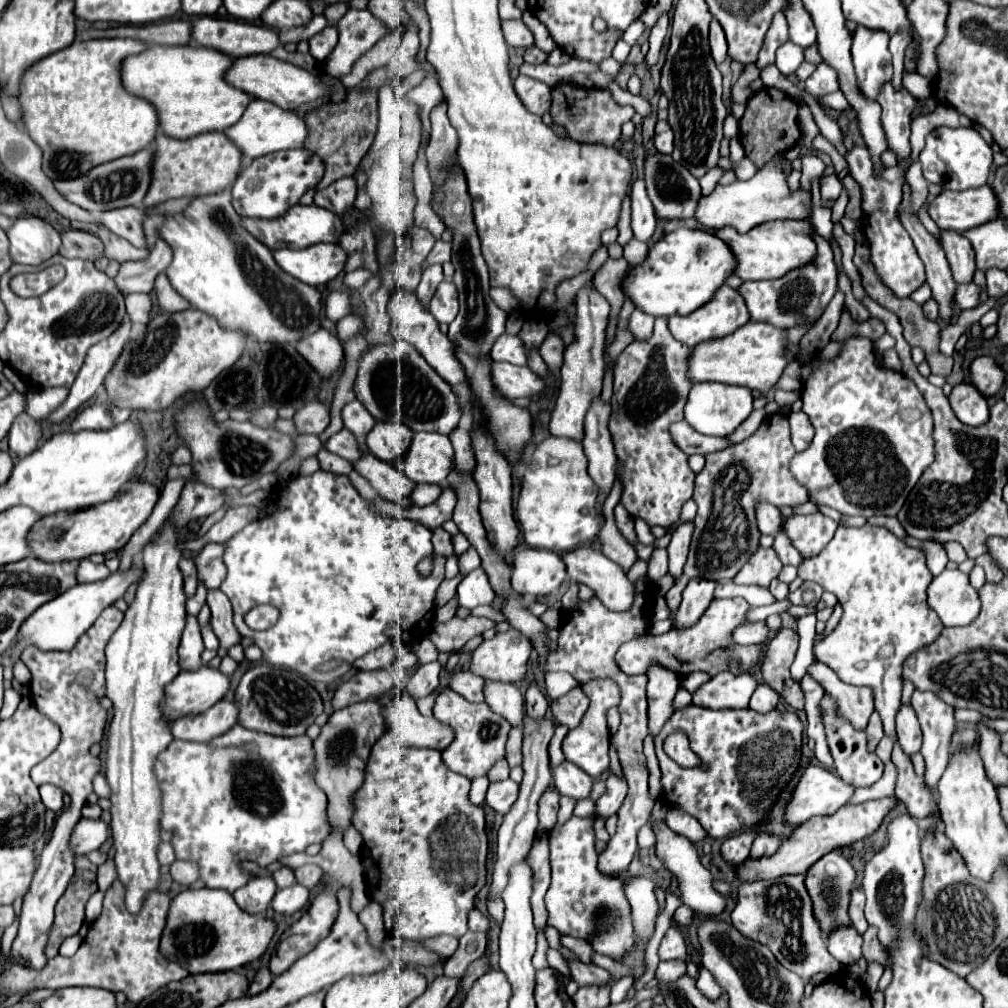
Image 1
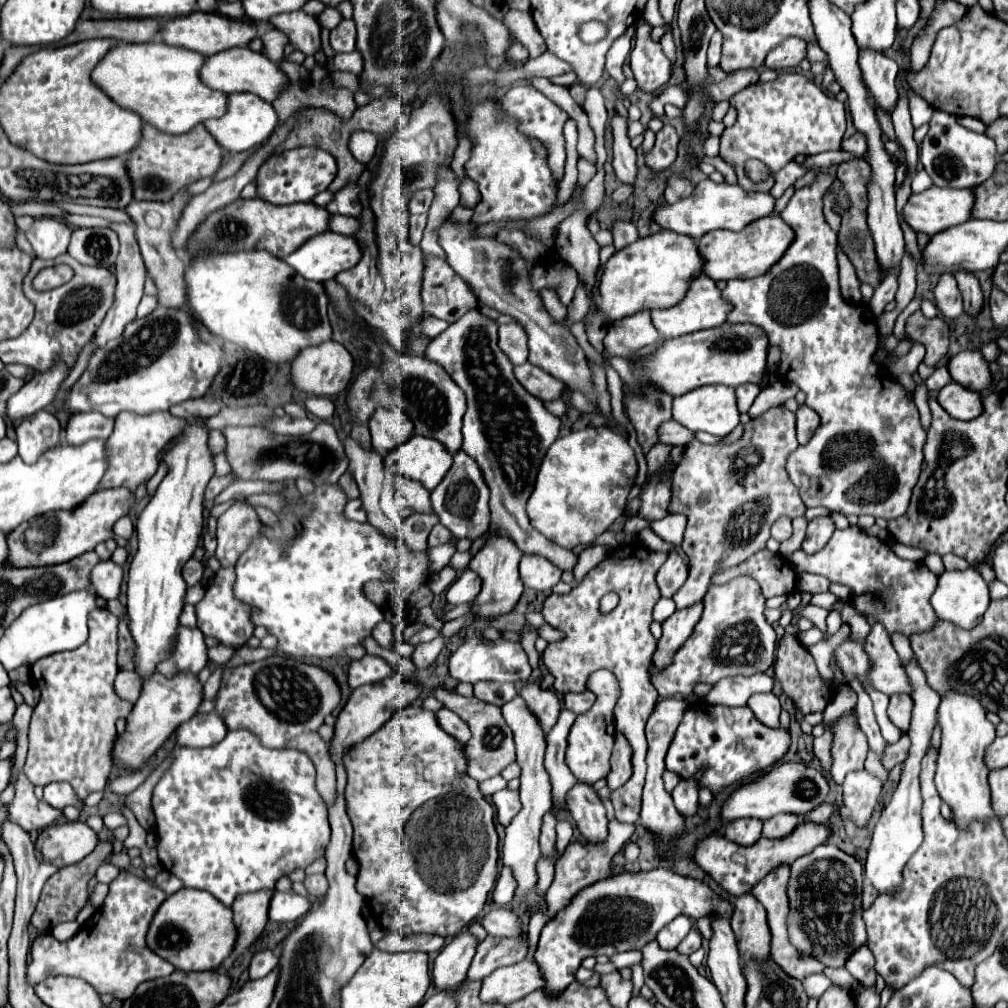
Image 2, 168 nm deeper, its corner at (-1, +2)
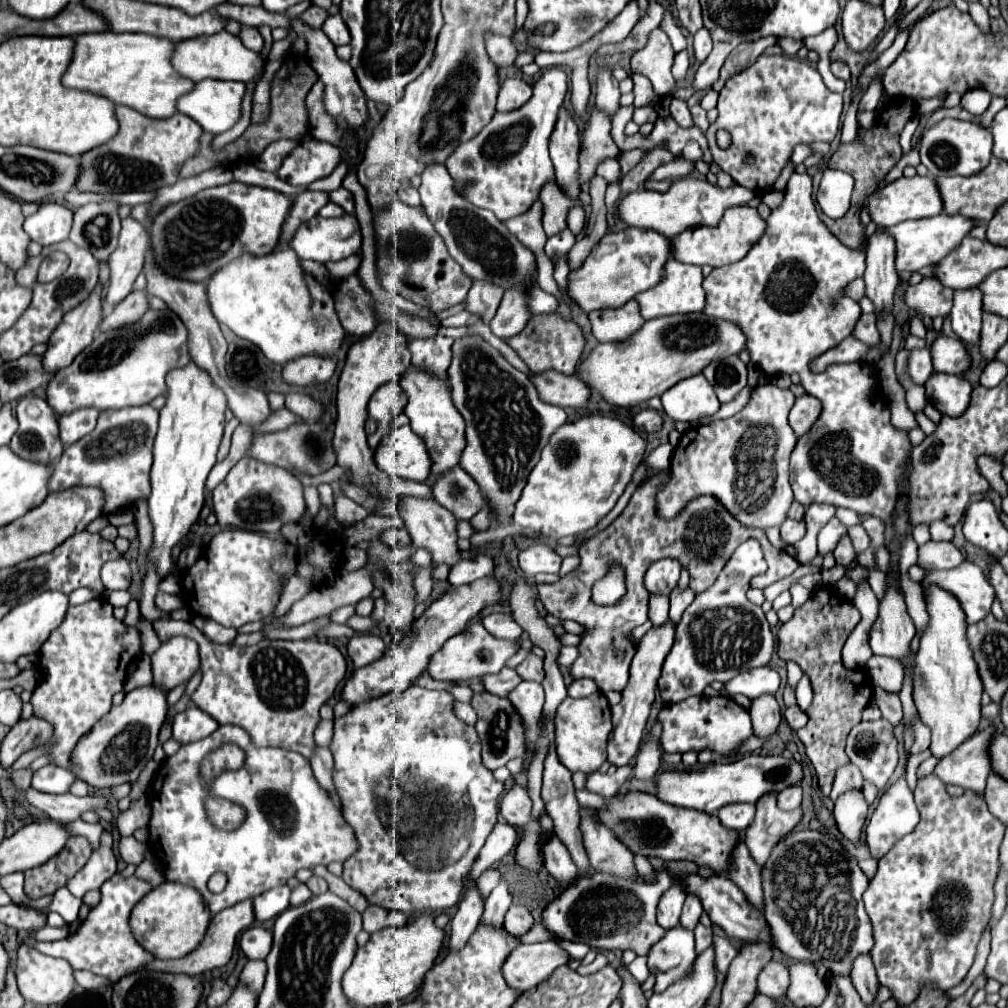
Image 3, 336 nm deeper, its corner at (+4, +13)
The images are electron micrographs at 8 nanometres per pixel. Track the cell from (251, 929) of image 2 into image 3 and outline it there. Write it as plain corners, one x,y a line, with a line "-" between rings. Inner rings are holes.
241,901
229,909
223,909
221,913
213,915
211,917
211,925
207,927
207,937
203,937
203,945
199,945
199,949
195,949
195,953
187,953
187,957
181,957
181,959
167,959
167,961
161,961
161,959
155,959
151,965
145,965
143,969
151,969
151,971
165,971
165,973
187,973
191,977
197,977
197,975
203,975
211,969
217,969
217,967
223,967
231,955
233,955
233,949
235,949
235,943
237,943
237,937
255,921
255,915
253,915
253,907
251,907
251,901

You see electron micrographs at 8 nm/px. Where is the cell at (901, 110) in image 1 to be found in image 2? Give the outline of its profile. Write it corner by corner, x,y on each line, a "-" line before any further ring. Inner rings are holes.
860,50
860,60
864,82
868,84
868,90
876,104
886,112
892,114
896,104
898,104
898,88
896,88
896,74
898,74
898,64
888,58
886,54
880,52
870,52
870,50

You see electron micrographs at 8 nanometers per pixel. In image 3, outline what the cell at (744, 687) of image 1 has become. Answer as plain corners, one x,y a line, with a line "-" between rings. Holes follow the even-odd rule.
771,667
749,669
727,683
729,695
741,693
741,695
747,695
749,699
761,697
761,695
775,695
777,689
779,689
779,673

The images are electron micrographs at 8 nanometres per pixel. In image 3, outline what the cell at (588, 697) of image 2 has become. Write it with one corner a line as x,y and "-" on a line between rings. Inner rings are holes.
577,679
571,683
569,687
569,695
571,697
589,697
591,693
595,693
599,687
595,685
595,681
591,679

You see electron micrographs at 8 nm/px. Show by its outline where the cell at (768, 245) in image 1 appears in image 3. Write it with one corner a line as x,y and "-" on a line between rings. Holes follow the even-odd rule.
731,207
727,213
723,213
723,221
719,225
709,227
701,225
695,229
687,229
679,233
679,237
671,239
671,257
681,263
689,265
711,265
711,267
723,267
729,263
735,263
743,259
751,245
763,235
765,231
765,221
759,217
757,209
753,207

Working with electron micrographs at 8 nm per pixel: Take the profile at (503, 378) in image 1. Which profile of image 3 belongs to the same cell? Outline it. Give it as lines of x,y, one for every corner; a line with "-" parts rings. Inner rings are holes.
547,371
541,375
531,375
533,385
539,389
539,397
545,403
557,407
585,409
591,399
591,391
577,377
567,377
557,371

